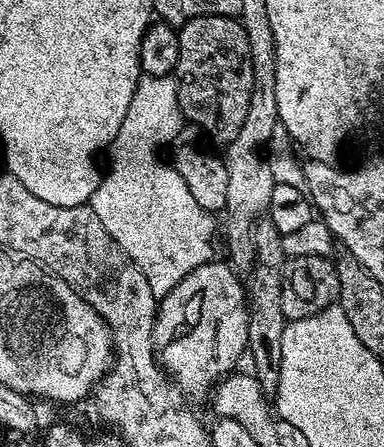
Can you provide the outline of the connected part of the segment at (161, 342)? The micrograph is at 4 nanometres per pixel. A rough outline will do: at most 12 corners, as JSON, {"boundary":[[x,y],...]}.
{"boundary":[[228,263],[160,297],[156,361],[186,397],[240,365],[247,297]]}

